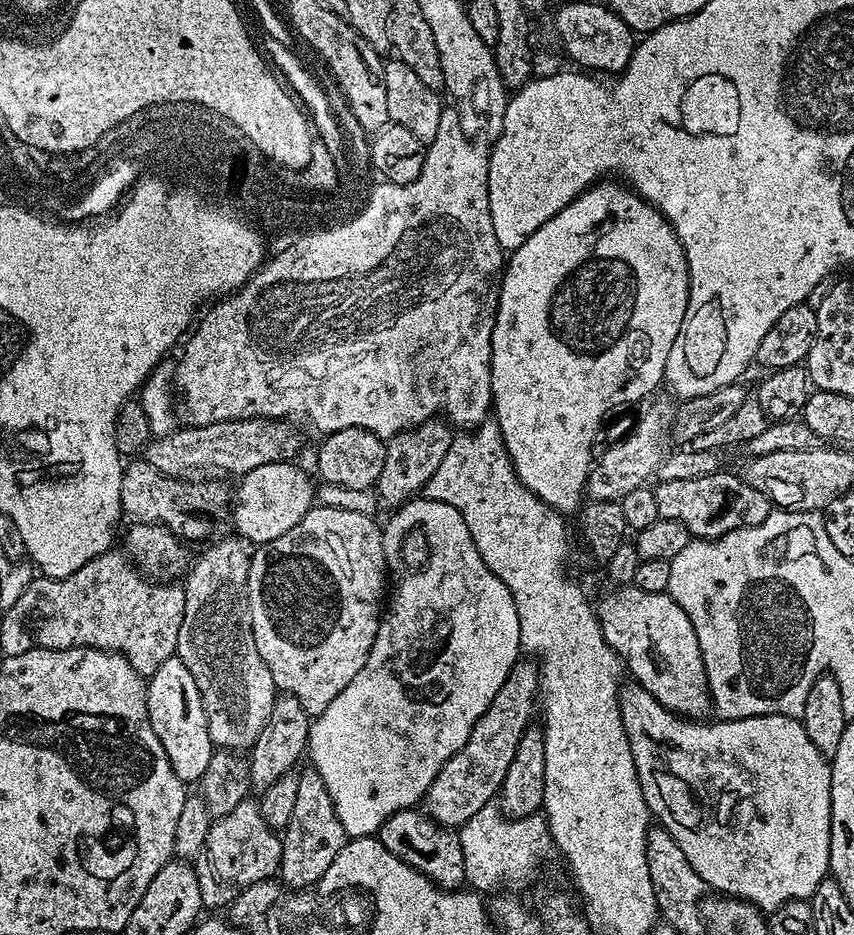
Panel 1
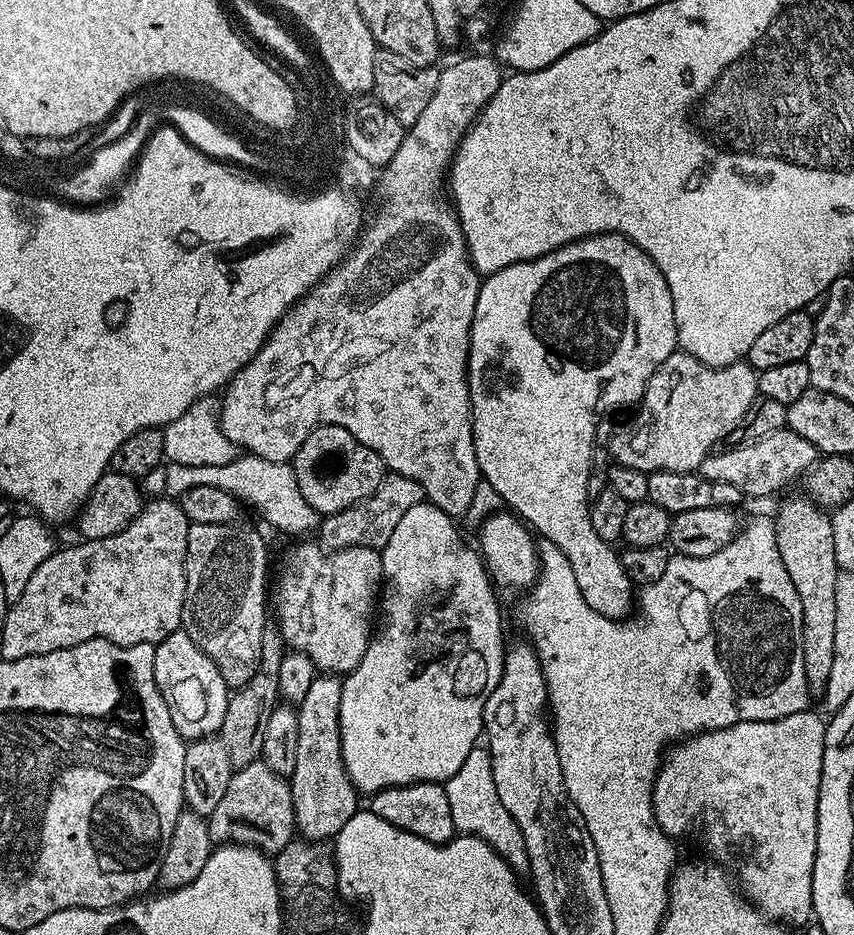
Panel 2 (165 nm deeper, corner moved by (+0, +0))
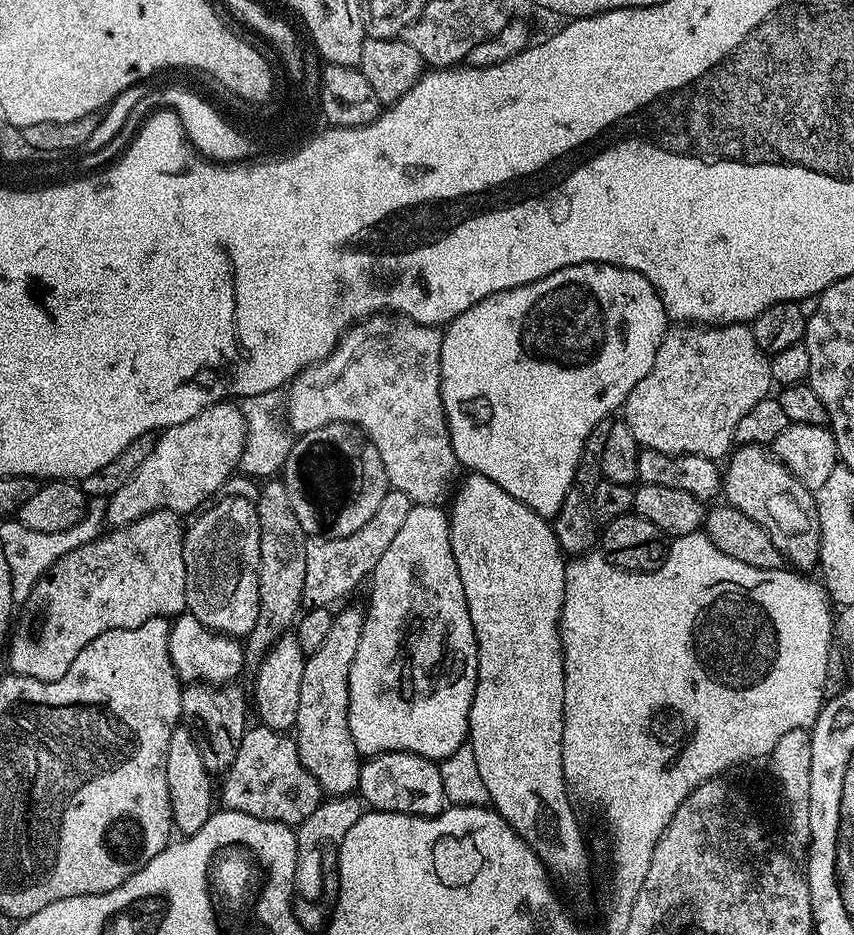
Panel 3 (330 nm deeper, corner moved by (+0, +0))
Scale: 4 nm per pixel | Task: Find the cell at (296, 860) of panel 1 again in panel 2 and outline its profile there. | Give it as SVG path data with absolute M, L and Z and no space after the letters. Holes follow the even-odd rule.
M336 674L317 675L306 690L306 698L296 708L298 718L298 751L294 774L290 778L294 798L297 833L313 842L335 838L358 810L358 793L344 769L340 737L342 680Z

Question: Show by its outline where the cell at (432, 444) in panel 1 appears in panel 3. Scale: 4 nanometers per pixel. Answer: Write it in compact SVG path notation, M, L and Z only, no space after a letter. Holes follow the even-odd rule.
M390 490L378 505L374 518L370 518L362 530L354 530L354 534L346 534L346 538L333 540L327 540L324 536L309 536L306 542L304 604L313 608L335 605L335 600L350 595L363 580L365 583L371 577L374 566L378 566L382 554L386 554L390 542L397 537L398 530L405 525L412 506L409 496Z

